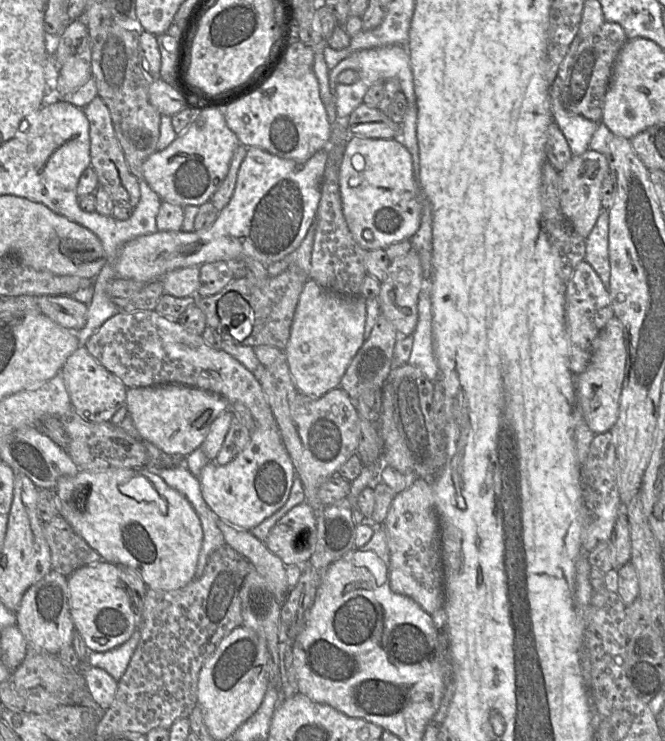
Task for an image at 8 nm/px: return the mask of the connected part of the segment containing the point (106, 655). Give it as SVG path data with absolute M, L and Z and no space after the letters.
M136 629L128 640L114 649L104 652L90 651L88 658L90 666L104 669L119 681L129 665L140 637L140 630Z

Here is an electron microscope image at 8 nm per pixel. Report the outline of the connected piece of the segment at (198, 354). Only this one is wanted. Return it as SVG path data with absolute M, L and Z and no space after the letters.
M156 310L120 311L105 321L82 346L127 388L170 383L198 388L224 398L230 406L235 403L244 404L250 410L257 428L278 429L260 382L250 371L222 349L209 347L201 335L187 331L178 321L169 320Z

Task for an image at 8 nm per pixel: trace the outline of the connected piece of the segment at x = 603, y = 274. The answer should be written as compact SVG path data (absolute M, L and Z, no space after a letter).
M602 209L594 227L585 239L585 260L595 270L607 290L610 282L608 231L608 209Z

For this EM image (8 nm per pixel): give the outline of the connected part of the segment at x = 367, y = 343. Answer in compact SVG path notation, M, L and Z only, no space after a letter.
M383 315L377 319L370 336L364 341L361 348L353 357L347 367L339 387L344 390L349 397L356 401L366 391L384 386L388 374L392 368L395 344L399 334L395 326Z

